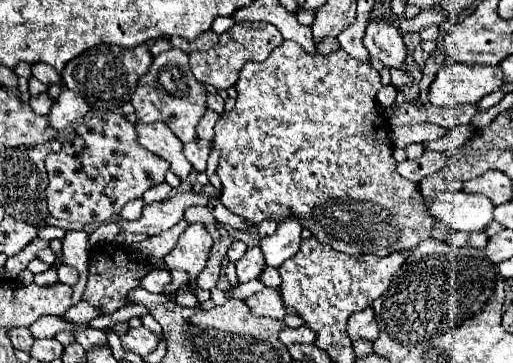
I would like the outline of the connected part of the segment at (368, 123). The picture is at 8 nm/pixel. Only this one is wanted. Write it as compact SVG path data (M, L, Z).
M284 41L280 47L276 47L270 57L262 63L248 63L244 65L244 69L240 71L240 79L236 83L236 107L232 111L226 111L224 117L218 119L216 123L216 137L214 137L214 147L220 149L222 157L220 157L220 165L218 165L218 175L222 181L222 197L220 201L226 205L226 209L230 209L232 213L248 219L250 223L258 225L264 219L274 219L274 221L284 221L288 217L296 217L302 221L302 227L310 229L312 235L320 241L330 245L332 249L340 251L340 253L348 253L348 255L378 255L378 257L386 257L390 253L402 253L402 251L410 251L418 245L418 241L430 239L432 233L432 225L434 219L428 215L428 209L424 207L422 195L418 193L418 185L402 179L396 173L396 161L392 157L392 141L390 141L390 125L386 123L384 115L378 113L378 103L376 103L376 93L380 89L380 73L368 63L368 61L358 61L354 57L350 57L342 47L338 51L332 51L328 55L308 55L304 53L304 49L300 49L300 45L296 45L294 41Z

